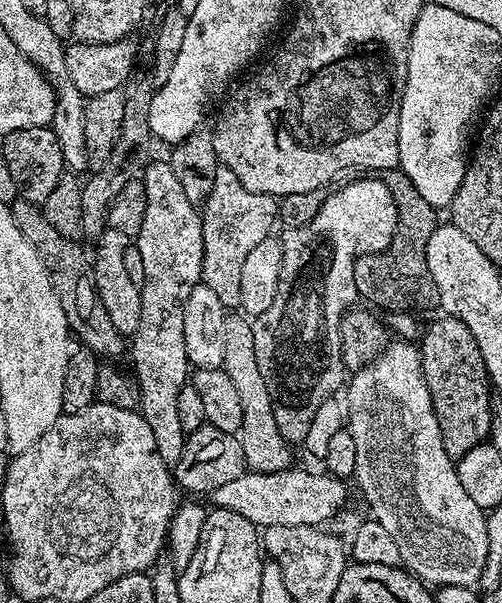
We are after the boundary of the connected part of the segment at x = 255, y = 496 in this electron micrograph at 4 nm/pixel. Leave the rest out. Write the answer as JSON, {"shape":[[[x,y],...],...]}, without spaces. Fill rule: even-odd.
{"shape":[[[247,470],[236,481],[228,481],[228,485],[220,485],[212,493],[214,507],[223,507],[232,513],[240,513],[240,517],[248,517],[255,527],[265,529],[267,527],[318,527],[325,519],[330,519],[346,503],[346,486],[343,480],[334,478],[329,473],[317,475],[314,471],[273,471],[272,473],[260,473]]]}

